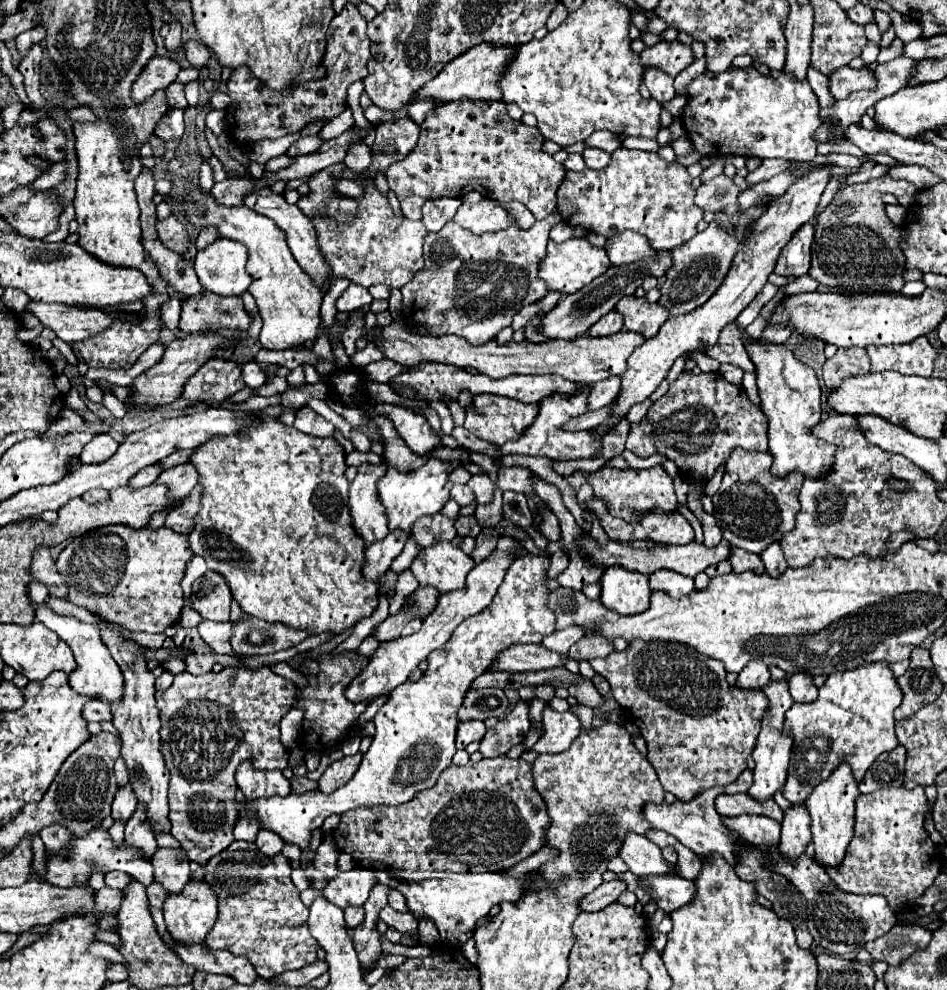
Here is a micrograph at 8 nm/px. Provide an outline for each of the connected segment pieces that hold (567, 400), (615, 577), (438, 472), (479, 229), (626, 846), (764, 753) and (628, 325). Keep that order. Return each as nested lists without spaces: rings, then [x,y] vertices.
[[[583,386],[577,392],[573,392],[573,396],[547,396],[545,400],[541,400],[539,404],[539,414],[533,420],[533,424],[529,428],[525,428],[523,436],[511,442],[505,442],[503,446],[499,446],[497,450],[503,454],[525,454],[525,456],[545,456],[551,460],[577,460],[577,458],[593,458],[599,450],[601,450],[601,440],[597,440],[597,436],[593,436],[593,430],[565,430],[563,426],[569,420],[575,420],[583,414],[589,412],[589,398],[591,388]]]
[[[607,568],[601,576],[601,602],[605,608],[615,610],[619,614],[639,614],[649,608],[651,588],[647,584],[647,576],[641,572],[629,572],[627,568]]]
[[[431,456],[421,468],[411,470],[407,474],[401,474],[401,472],[389,468],[385,472],[385,476],[377,482],[377,494],[385,508],[385,516],[389,520],[389,530],[401,528],[403,532],[411,532],[413,524],[421,516],[437,514],[443,508],[443,504],[449,500],[449,490],[451,490],[449,472],[457,466],[459,466],[459,462],[441,462],[439,458]]]
[[[483,200],[479,204],[463,202],[453,222],[471,230],[473,234],[485,234],[485,232],[497,232],[501,228],[507,228],[511,216],[503,208],[495,206],[491,200]]]
[[[629,832],[629,836],[625,836],[625,840],[623,840],[623,846],[617,856],[637,876],[675,872],[675,868],[665,864],[663,856],[661,856],[661,848],[657,848],[651,840],[647,840],[645,836],[639,836],[639,834]]]
[[[769,682],[763,686],[763,694],[769,698],[769,708],[763,716],[761,722],[761,732],[757,738],[757,744],[753,748],[753,760],[755,760],[755,770],[753,770],[753,784],[747,790],[749,796],[753,796],[755,800],[769,800],[777,790],[781,790],[785,786],[787,780],[787,766],[789,766],[789,756],[791,756],[791,738],[783,734],[783,720],[785,720],[785,712],[793,706],[793,698],[789,694],[787,682]]]
[[[623,296],[617,302],[615,310],[623,316],[625,330],[639,332],[645,338],[653,338],[669,316],[661,304],[651,304],[645,298],[637,296]]]

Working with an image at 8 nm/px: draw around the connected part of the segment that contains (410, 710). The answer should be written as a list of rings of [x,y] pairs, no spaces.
[[[527,554],[523,558],[517,558],[509,566],[509,574],[505,574],[505,580],[499,586],[493,602],[485,610],[481,610],[479,614],[469,616],[465,622],[461,622],[455,628],[453,636],[447,640],[447,644],[429,654],[429,658],[427,658],[429,668],[417,682],[405,682],[389,694],[387,702],[379,708],[379,712],[373,718],[377,732],[373,736],[371,748],[363,754],[363,760],[361,760],[355,776],[345,786],[337,788],[331,794],[323,794],[319,790],[313,790],[313,792],[305,792],[305,794],[289,794],[285,798],[271,796],[271,798],[247,802],[249,808],[257,812],[261,826],[277,832],[285,842],[293,842],[293,844],[299,844],[301,848],[305,848],[309,844],[311,830],[319,828],[323,824],[323,820],[331,814],[343,814],[343,812],[353,810],[357,806],[373,806],[373,804],[397,806],[397,804],[409,802],[419,790],[431,788],[437,782],[439,774],[451,764],[451,758],[455,754],[455,732],[457,732],[457,724],[459,724],[457,708],[461,708],[461,702],[465,698],[469,684],[477,676],[487,672],[493,658],[501,650],[505,650],[507,646],[511,646],[511,644],[539,644],[543,640],[543,636],[547,636],[555,630],[555,614],[545,606],[545,600],[549,594],[549,588],[545,586],[547,568],[549,568],[547,556]]]

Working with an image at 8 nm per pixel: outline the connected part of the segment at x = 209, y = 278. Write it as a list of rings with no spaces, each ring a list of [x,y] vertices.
[[[217,238],[195,256],[195,272],[201,286],[219,296],[241,296],[251,276],[245,270],[247,248],[233,240]]]

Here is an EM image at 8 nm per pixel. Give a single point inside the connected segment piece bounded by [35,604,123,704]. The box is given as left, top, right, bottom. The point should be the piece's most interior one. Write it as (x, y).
(97, 673)

